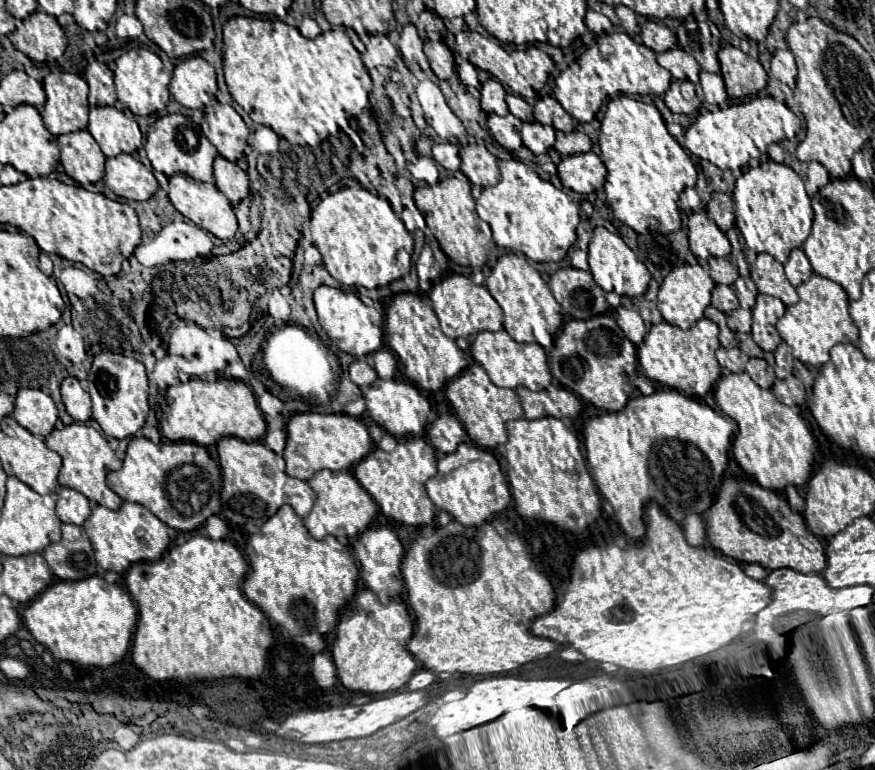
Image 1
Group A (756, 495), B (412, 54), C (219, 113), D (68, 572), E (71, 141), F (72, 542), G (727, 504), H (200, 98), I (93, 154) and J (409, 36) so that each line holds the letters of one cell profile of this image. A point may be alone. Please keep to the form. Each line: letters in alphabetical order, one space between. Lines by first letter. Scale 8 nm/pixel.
A G
B J
C
D F
E I
H

